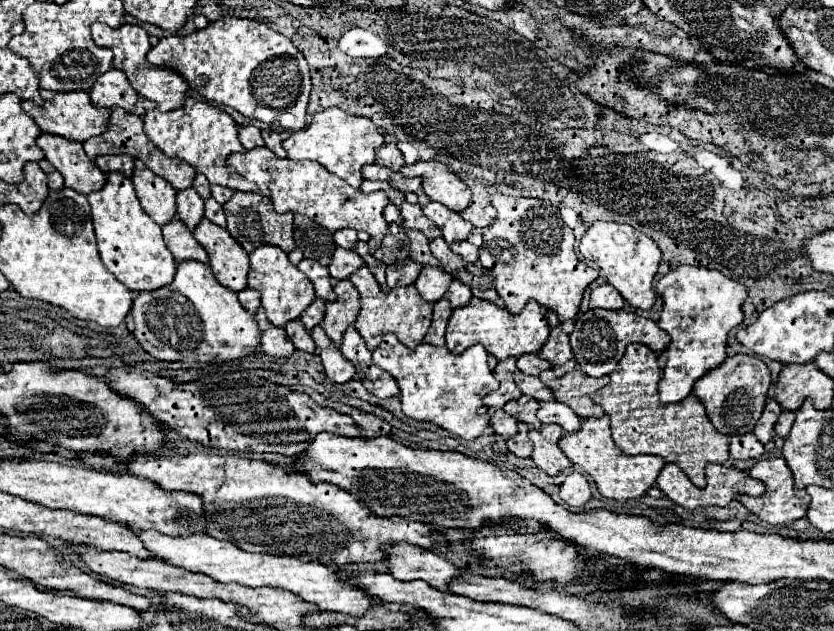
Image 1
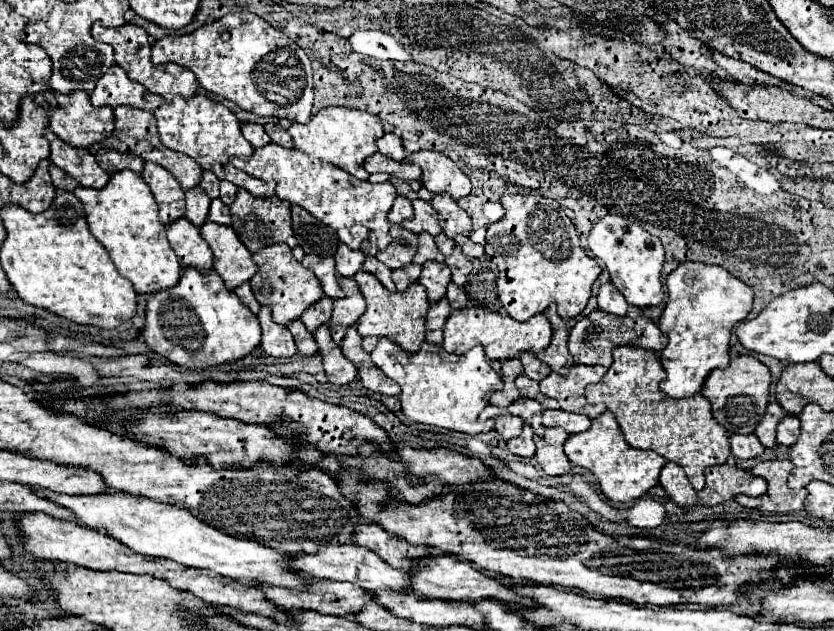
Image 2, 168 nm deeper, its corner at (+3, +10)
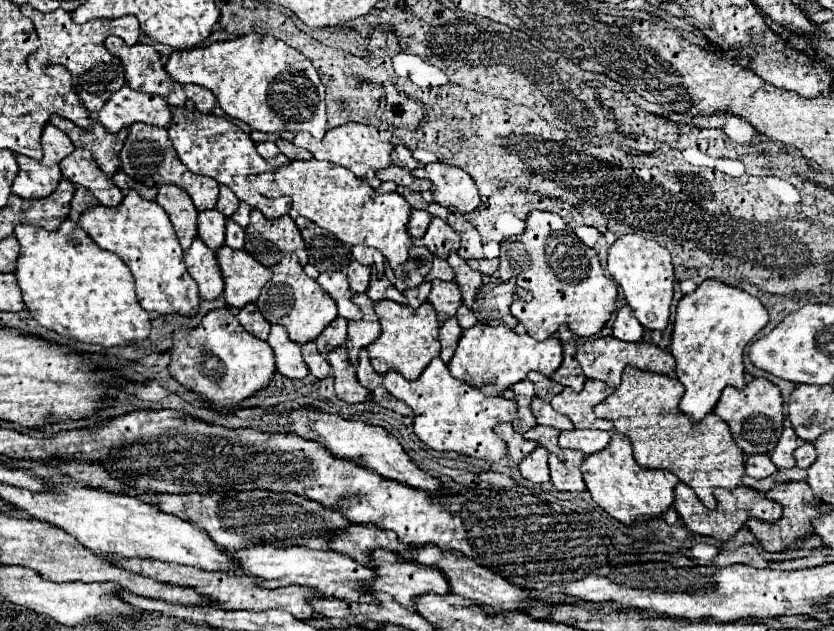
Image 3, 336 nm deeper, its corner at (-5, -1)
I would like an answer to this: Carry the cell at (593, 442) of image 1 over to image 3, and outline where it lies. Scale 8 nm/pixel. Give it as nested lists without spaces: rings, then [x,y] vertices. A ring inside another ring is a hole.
[[[613,431],[611,441],[601,453],[591,453],[581,463],[583,481],[593,497],[593,501],[603,507],[613,519],[631,525],[633,521],[659,517],[673,503],[673,489],[679,479],[665,469],[645,469],[641,467],[631,453],[631,441],[623,433]]]

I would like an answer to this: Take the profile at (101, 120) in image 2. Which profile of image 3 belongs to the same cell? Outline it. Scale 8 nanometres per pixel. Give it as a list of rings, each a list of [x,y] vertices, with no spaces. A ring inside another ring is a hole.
[[[91,121],[91,127],[83,129],[83,133],[79,135],[79,145],[93,153],[101,171],[113,175],[119,169],[119,151],[127,137],[127,129],[121,129],[119,133],[109,133],[99,121]]]

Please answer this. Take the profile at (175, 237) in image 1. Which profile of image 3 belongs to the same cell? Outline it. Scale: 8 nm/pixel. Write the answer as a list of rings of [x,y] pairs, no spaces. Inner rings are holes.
[[[195,237],[191,247],[185,249],[185,265],[189,275],[197,281],[203,299],[211,301],[223,293],[223,277],[215,253],[207,249],[199,237]]]

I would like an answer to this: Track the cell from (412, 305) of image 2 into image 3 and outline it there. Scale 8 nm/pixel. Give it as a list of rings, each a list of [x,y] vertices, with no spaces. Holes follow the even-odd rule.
[[[377,301],[373,305],[379,323],[381,323],[381,333],[377,337],[377,341],[373,341],[367,347],[369,359],[373,369],[379,375],[385,375],[389,369],[397,369],[403,377],[407,379],[417,379],[423,369],[431,363],[433,357],[439,355],[439,319],[437,313],[433,309],[433,305],[423,303],[419,309],[413,309],[409,305],[399,305],[395,301]]]

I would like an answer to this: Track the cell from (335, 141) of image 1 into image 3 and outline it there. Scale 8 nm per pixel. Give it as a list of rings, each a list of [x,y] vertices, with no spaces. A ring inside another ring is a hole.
[[[345,123],[345,125],[339,125],[335,129],[329,129],[321,141],[313,139],[313,135],[309,135],[309,133],[297,133],[295,139],[293,139],[293,143],[297,147],[309,149],[313,153],[313,159],[323,159],[323,161],[331,161],[331,163],[347,167],[349,171],[355,173],[357,179],[363,179],[373,189],[377,189],[381,185],[381,181],[377,179],[375,173],[379,169],[385,169],[385,167],[391,165],[391,157],[389,155],[391,155],[393,145],[387,143],[387,141],[381,141],[379,131],[373,125]]]

